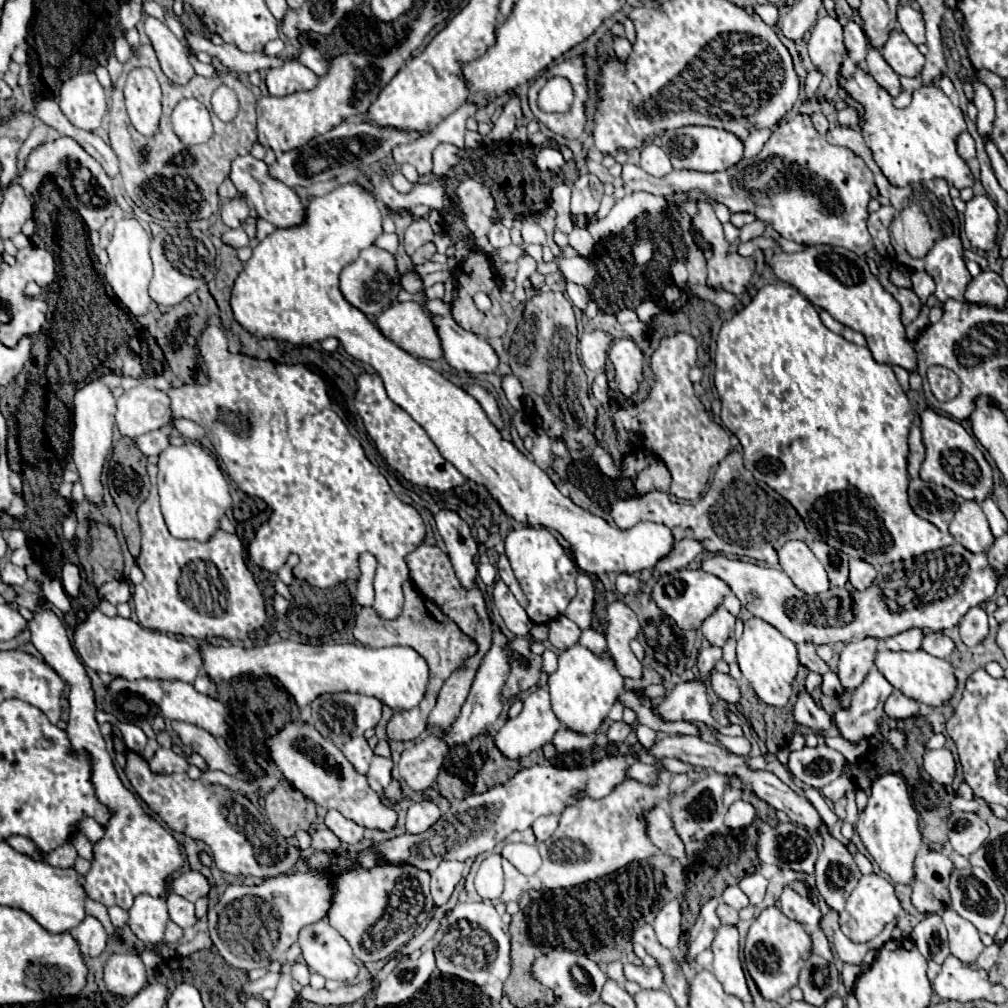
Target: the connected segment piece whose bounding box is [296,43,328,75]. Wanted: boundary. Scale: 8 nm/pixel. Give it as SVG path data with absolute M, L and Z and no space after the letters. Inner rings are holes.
M306 43L306 45L300 45L300 51L298 51L296 59L298 59L302 65L306 65L308 69L312 69L316 75L324 75L324 73L328 71L328 61L326 61L326 59L322 61L320 51L318 51L316 47L308 45L308 43Z

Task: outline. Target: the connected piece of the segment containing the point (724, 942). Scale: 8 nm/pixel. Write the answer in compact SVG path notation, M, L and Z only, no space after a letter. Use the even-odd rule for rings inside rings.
M722 925L716 931L716 937L710 945L714 953L712 973L722 983L724 991L736 995L746 1005L752 1003L752 997L746 987L746 977L740 965L740 945L738 945L738 931L734 925Z

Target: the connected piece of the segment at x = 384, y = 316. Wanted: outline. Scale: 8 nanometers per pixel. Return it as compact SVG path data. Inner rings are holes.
M396 303L380 313L378 329L414 357L442 359L442 343L436 325L420 303Z

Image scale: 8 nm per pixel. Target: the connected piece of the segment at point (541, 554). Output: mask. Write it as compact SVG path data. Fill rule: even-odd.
M522 527L510 531L506 537L506 557L510 559L512 571L528 599L528 607L526 607L528 617L534 623L550 623L552 619L560 617L568 607L570 599L576 595L578 569L572 563L572 559L564 553L556 537L544 527L540 529Z

